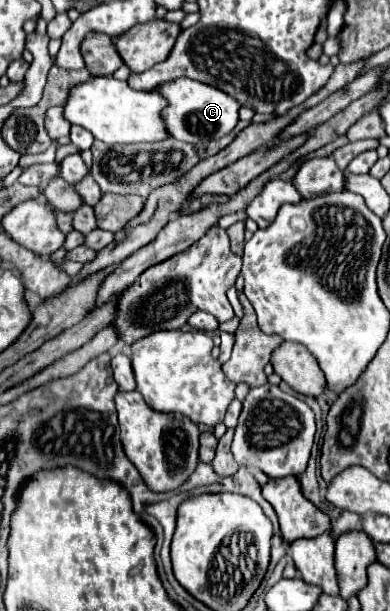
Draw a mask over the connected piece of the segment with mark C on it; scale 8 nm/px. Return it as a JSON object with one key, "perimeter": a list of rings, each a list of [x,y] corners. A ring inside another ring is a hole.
{"perimeter":[[[182,77],[172,83],[160,85],[156,91],[162,93],[164,99],[168,101],[168,107],[164,109],[162,115],[166,121],[166,129],[170,133],[170,137],[174,137],[174,139],[180,139],[186,143],[206,143],[206,141],[228,135],[238,123],[240,103],[236,103],[236,99],[232,99],[230,95],[226,95],[224,91],[220,91],[212,85],[204,85],[200,81]]]}

